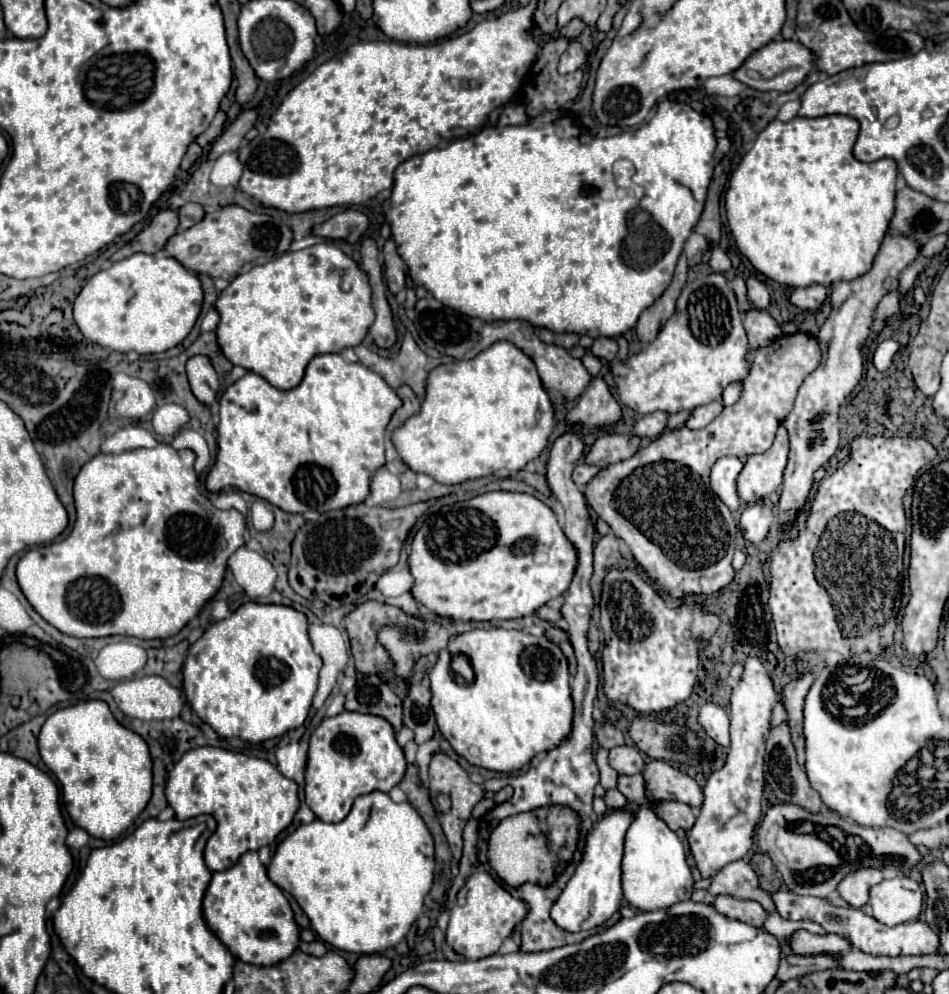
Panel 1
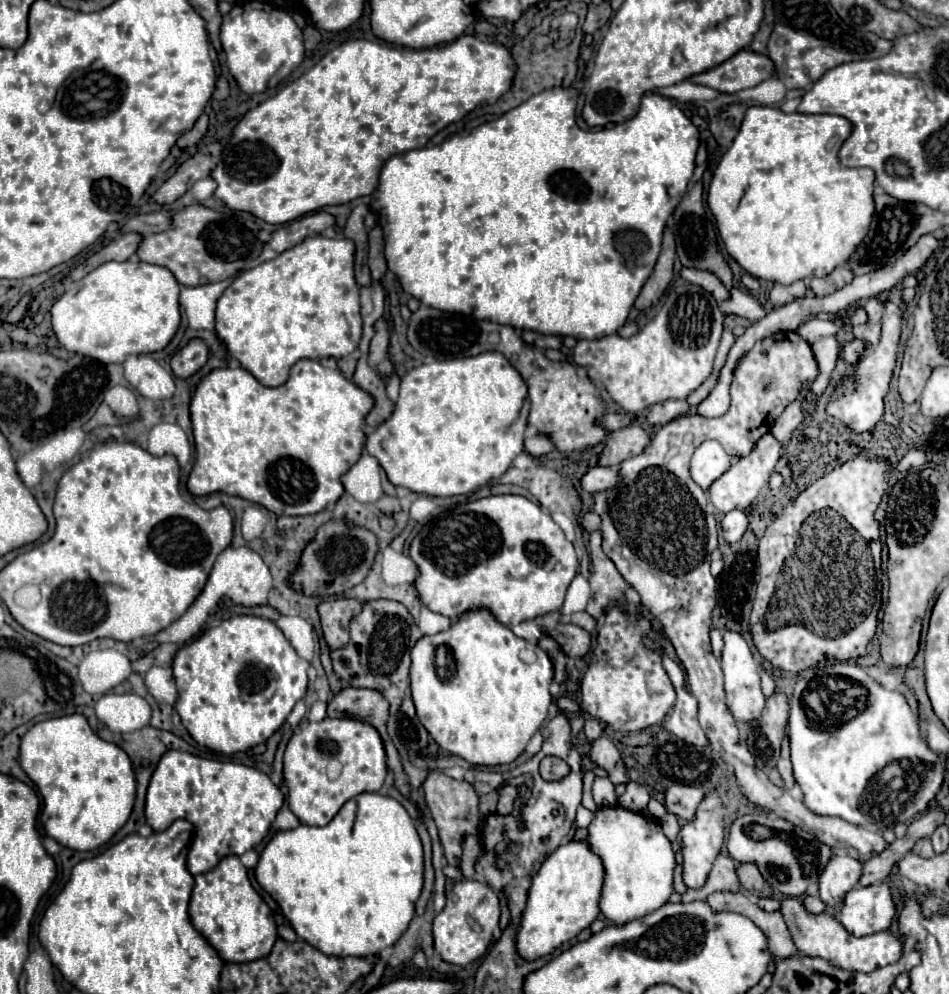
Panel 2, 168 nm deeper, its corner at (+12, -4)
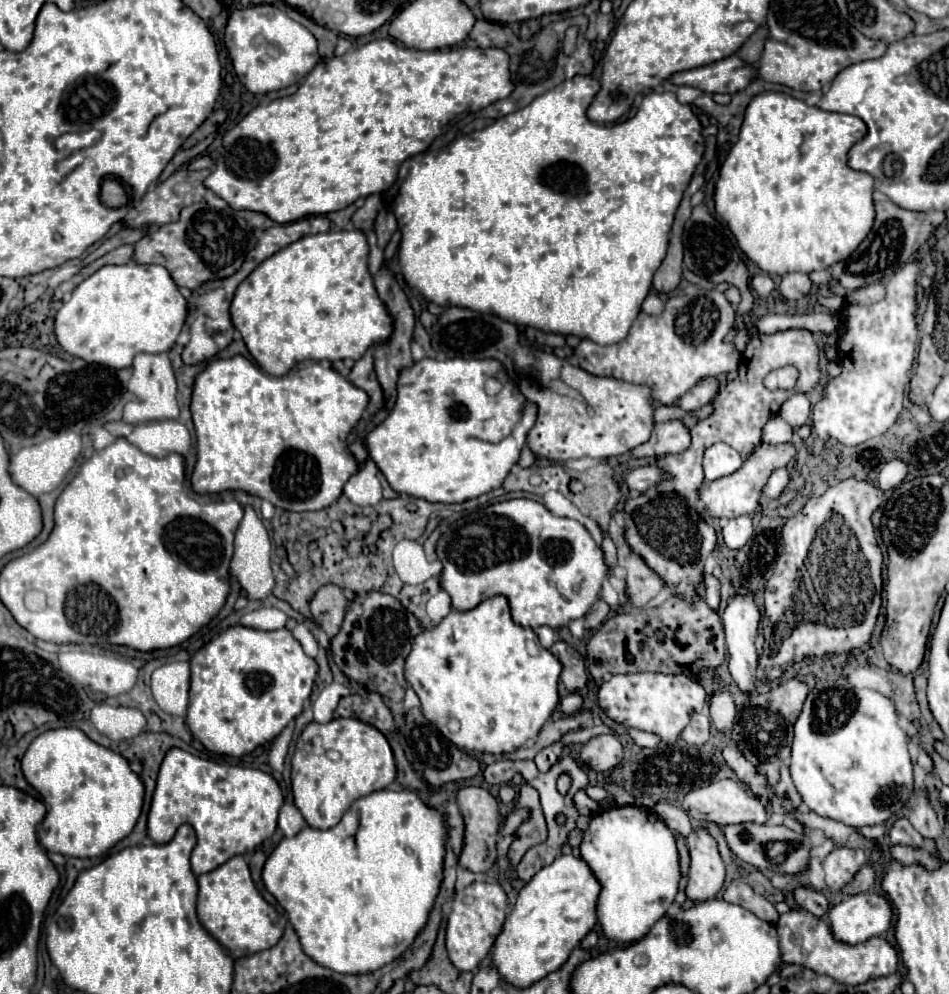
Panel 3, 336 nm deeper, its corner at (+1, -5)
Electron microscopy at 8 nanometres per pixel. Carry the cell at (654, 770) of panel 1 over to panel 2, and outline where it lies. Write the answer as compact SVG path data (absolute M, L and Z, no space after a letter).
M674 783L666 789L664 793L664 805L666 811L688 821L694 817L694 811L698 807L698 803L704 799L704 791L692 785L682 785L682 783Z

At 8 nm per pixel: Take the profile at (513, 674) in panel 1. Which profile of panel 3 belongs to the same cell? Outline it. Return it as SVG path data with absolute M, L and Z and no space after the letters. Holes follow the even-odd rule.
M505 596L487 598L465 612L451 610L437 626L415 636L405 660L405 678L421 700L423 716L435 724L447 740L465 752L507 754L517 750L523 742L535 738L559 702L559 674L559 660L539 644L535 632L530 628L521 628L511 620ZM451 716L459 720L459 732L449 732L447 720Z

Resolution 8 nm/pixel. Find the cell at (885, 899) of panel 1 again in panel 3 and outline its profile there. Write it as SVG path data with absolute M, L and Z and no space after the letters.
M875 892L855 894L829 910L829 926L835 940L843 944L867 942L889 930L889 902Z

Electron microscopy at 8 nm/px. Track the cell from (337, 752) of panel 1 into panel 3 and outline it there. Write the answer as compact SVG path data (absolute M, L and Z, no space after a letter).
M337 718L326 724L311 722L296 742L291 760L291 790L297 810L311 828L335 826L361 796L387 788L395 780L395 760L387 738L357 718Z

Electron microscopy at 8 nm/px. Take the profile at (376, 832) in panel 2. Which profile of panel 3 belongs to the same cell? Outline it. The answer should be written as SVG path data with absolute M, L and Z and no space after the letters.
M386 789L377 790L375 794L377 798L369 794L356 800L349 812L345 812L341 822L329 830L315 830L307 826L297 836L283 838L263 866L265 888L285 910L291 926L295 928L295 934L299 936L303 952L319 966L341 974L375 972L385 964L397 960L405 950L409 950L417 934L425 928L429 920L443 880L443 858L447 842L443 812L437 808L429 808L419 798L418 792L413 790Z

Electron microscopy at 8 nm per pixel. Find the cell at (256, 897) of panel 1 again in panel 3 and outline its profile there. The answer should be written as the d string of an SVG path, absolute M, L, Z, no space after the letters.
M235 856L227 860L223 866L213 872L201 874L197 878L199 896L197 896L197 916L205 930L229 950L233 958L243 958L247 954L255 954L259 950L267 950L279 942L285 928L285 918L277 914L277 910L263 900L257 892L249 866L243 856Z

